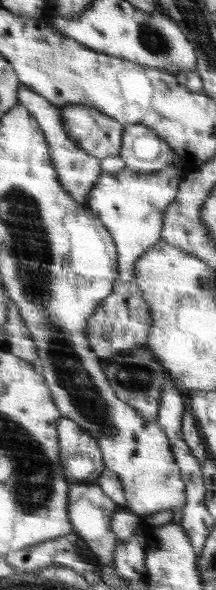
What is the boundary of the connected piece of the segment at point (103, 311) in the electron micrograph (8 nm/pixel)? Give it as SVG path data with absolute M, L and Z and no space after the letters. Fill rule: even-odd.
M116 280L112 298L108 298L108 302L96 310L96 318L92 318L88 326L88 342L91 343L91 349L96 350L96 355L100 354L100 358L107 361L114 359L116 354L122 354L124 350L146 344L153 325L154 313L150 304L143 299L138 286L132 281Z

